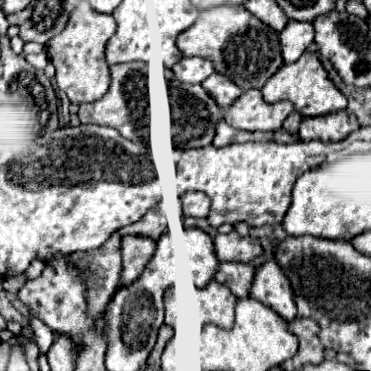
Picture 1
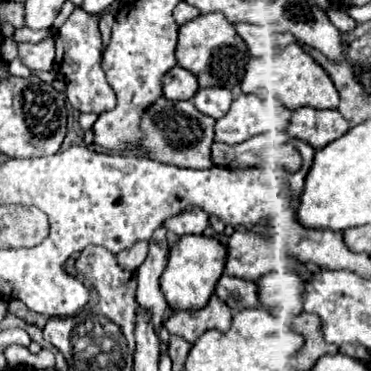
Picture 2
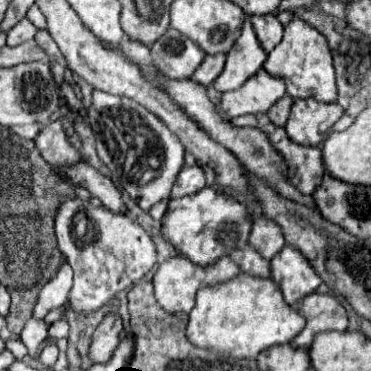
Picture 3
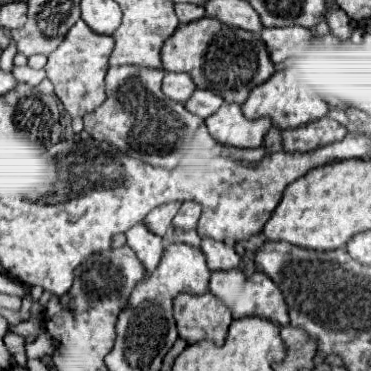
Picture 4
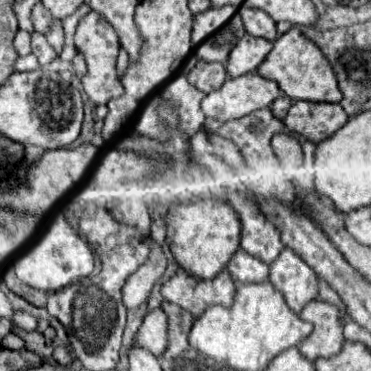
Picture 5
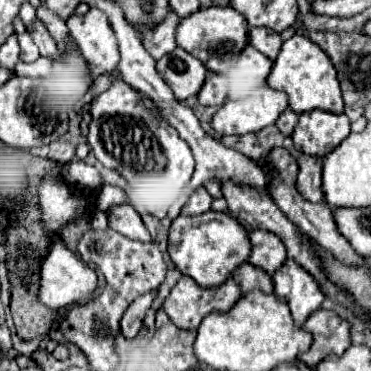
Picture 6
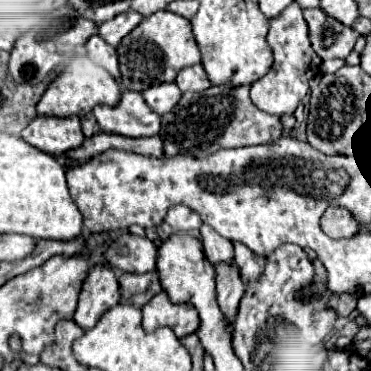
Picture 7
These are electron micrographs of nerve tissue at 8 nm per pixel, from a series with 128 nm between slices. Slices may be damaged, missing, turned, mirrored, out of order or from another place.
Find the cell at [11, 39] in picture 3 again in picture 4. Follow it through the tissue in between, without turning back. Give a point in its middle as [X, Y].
[50, 16]

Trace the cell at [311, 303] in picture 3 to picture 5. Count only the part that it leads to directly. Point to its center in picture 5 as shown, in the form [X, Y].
[326, 340]

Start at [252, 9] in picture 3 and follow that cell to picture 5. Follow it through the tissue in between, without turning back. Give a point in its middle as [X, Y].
[281, 0]

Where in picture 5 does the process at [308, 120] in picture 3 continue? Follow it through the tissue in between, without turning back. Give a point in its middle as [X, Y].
[317, 122]

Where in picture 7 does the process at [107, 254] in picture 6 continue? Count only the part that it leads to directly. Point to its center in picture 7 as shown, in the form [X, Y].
[279, 319]

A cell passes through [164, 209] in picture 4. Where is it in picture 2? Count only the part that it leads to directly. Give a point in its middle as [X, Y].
[149, 298]

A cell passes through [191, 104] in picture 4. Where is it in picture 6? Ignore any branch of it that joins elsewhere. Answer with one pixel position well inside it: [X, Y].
[215, 92]

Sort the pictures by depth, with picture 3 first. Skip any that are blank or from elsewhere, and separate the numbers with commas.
3, 6, 5, 2, 7, 1, 4

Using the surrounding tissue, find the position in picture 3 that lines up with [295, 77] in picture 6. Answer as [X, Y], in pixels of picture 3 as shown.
[290, 65]

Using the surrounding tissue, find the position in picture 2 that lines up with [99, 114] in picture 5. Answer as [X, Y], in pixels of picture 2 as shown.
[85, 121]

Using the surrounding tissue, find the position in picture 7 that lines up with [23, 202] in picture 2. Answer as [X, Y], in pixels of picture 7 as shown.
[347, 196]

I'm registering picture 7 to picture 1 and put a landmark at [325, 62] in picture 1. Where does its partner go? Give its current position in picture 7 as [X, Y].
[63, 69]

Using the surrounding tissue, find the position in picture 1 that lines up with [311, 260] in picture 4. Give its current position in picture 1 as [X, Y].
[321, 253]

